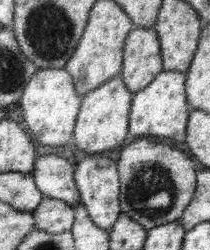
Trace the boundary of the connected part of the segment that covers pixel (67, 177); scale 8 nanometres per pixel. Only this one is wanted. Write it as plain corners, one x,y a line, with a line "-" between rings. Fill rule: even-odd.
57,154
41,155
41,158
37,158
32,175
45,197
64,200
75,209
82,204
75,177
76,164
69,162
67,158
61,158

